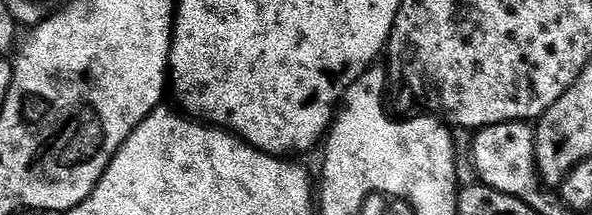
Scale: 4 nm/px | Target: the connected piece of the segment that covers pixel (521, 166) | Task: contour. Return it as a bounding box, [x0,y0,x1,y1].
[472,120,538,198]

